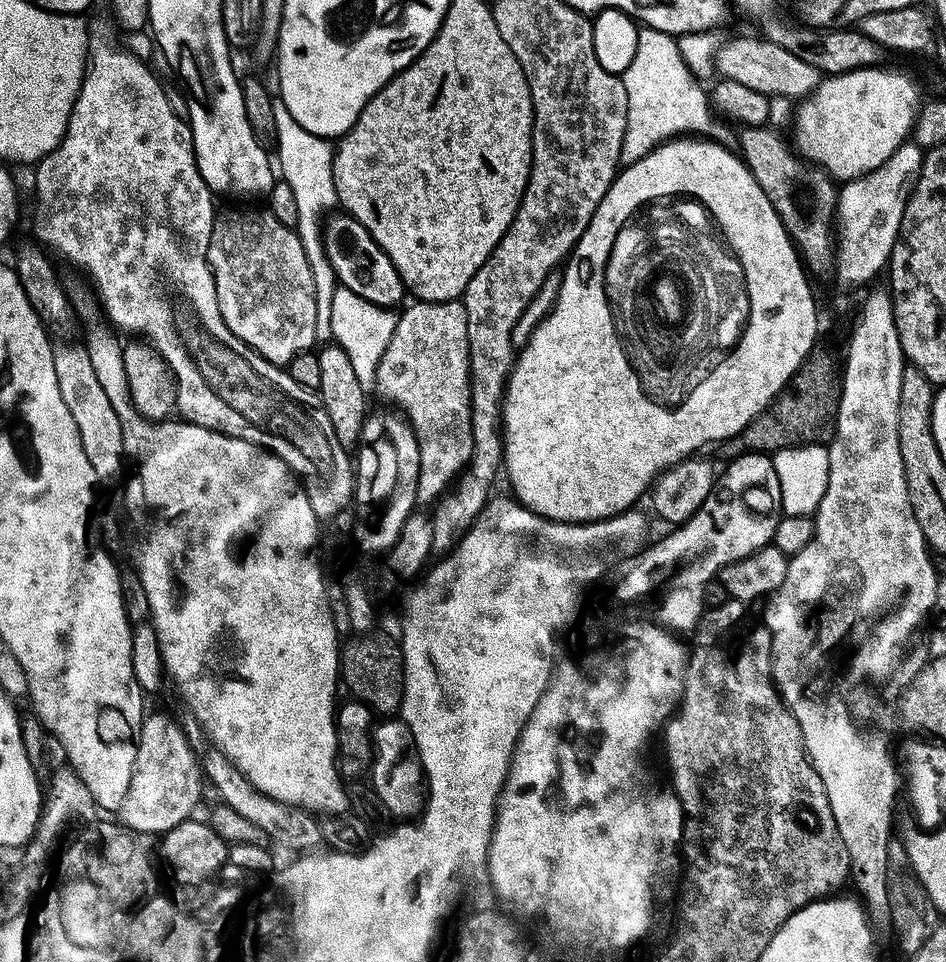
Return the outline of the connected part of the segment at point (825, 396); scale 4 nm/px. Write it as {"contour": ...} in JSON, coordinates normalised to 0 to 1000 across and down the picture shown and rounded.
{"contour":[[[871,360],[864,361],[819,418],[775,457],[766,457],[763,469],[770,476],[777,476],[788,472],[819,472],[836,466],[878,463],[884,453],[889,402],[890,391],[887,379],[884,380],[883,368],[874,366]]]}

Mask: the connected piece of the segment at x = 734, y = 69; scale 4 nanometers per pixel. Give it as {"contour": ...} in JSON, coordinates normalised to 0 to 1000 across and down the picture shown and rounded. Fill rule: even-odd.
{"contour":[[[782,40],[766,45],[757,57],[756,74],[762,82],[781,85],[813,102],[844,102],[851,104],[867,91],[869,75],[848,63],[840,54],[807,40]]]}

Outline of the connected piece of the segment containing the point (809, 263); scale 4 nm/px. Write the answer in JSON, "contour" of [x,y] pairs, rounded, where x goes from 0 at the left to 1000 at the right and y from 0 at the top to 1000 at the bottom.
{"contour":[[[812,131],[786,133],[782,141],[781,161],[827,227],[833,245],[841,255],[853,282],[859,288],[878,288],[886,265],[882,251],[882,234],[885,232],[888,215],[885,188],[862,170],[844,164],[838,151],[834,147],[832,150],[822,138],[815,137],[814,134]]]}

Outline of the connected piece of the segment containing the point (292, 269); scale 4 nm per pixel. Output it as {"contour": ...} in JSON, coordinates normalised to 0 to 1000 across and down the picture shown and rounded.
{"contour":[[[283,218],[278,220],[237,220],[229,223],[226,231],[226,243],[222,247],[222,260],[220,261],[220,275],[226,289],[226,297],[230,301],[230,318],[235,322],[235,331],[239,339],[243,339],[245,346],[260,360],[264,360],[277,372],[281,372],[286,378],[303,380],[317,370],[329,367],[335,361],[334,340],[336,339],[336,314],[332,301],[332,285],[328,281],[328,272],[323,268],[323,260],[317,251],[316,241],[303,237]]]}

